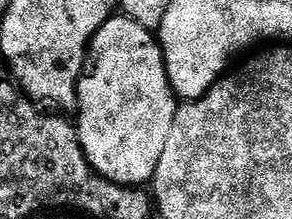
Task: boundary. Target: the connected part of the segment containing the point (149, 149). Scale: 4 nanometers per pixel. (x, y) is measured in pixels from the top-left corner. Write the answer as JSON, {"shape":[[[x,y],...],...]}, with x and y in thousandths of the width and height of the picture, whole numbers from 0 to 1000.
{"shape":[[[373,82],[308,187],[295,297],[267,361],[260,589],[308,763],[377,831],[497,854],[524,817],[534,749],[548,749],[548,708],[562,699],[562,658],[575,644],[575,603],[589,603],[589,548],[610,493],[538,169],[449,82]]]}

